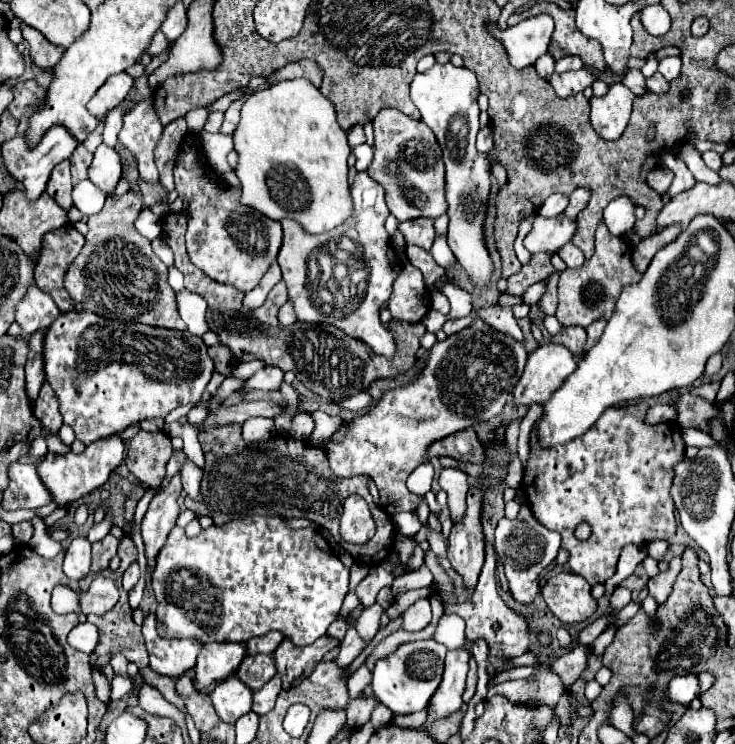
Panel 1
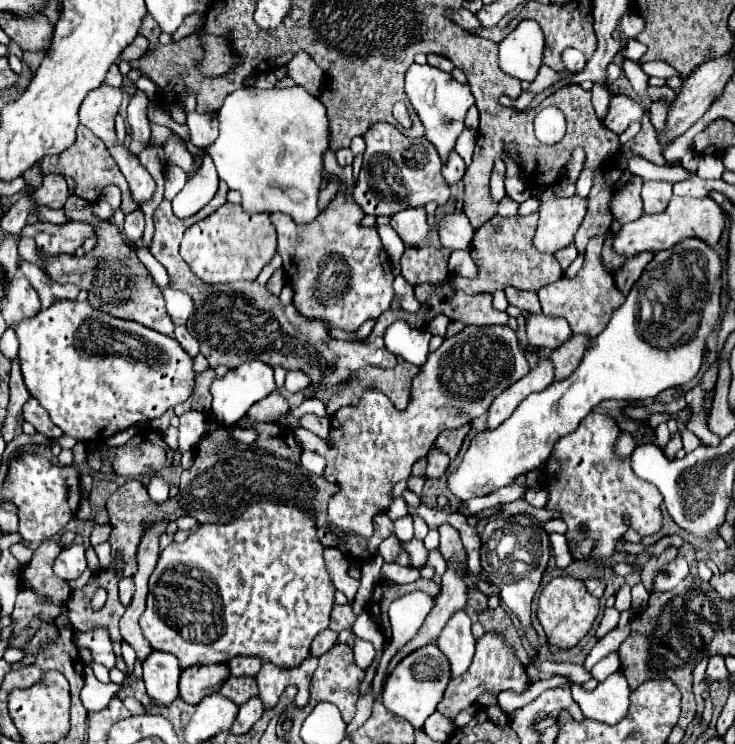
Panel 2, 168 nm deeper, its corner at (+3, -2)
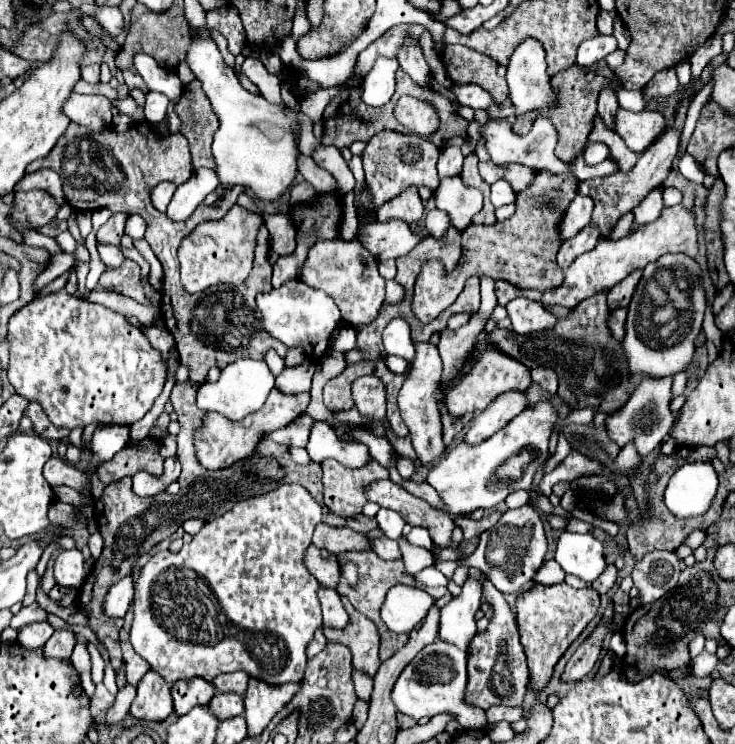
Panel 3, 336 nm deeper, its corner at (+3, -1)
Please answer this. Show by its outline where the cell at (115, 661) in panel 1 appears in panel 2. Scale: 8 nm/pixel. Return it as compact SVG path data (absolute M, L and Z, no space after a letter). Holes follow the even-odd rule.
M99 627L99 629L93 629L89 633L75 633L75 645L77 647L89 647L95 663L105 665L107 669L113 669L117 663L117 657L113 653L113 645L111 645L107 629Z

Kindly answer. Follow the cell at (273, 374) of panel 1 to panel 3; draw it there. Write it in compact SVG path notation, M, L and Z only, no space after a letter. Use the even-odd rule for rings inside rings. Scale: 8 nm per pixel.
M239 360L239 362L233 362L227 368L223 368L221 378L215 384L205 382L199 386L197 408L207 410L207 412L215 410L229 420L241 420L247 414L257 412L265 404L273 386L275 386L275 376L267 368L265 360Z

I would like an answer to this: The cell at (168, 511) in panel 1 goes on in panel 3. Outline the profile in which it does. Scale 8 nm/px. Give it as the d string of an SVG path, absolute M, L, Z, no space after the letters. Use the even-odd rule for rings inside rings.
M131 610L125 614L125 624L123 624L123 628L121 628L121 648L123 648L123 660L125 660L125 676L127 676L127 682L129 684L133 684L133 686L137 686L139 684L139 680L149 672L149 664L143 660L143 658L139 658L137 654L135 654L135 650L133 650L133 646L131 646L131 642L129 642L129 630L131 630L131 618L133 618L133 614L131 614Z

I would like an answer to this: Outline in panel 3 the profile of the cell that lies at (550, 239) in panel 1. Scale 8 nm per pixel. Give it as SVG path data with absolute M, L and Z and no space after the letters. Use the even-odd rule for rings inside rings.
M577 196L559 224L561 238L567 240L573 238L577 232L581 232L591 222L591 214L593 214L593 198Z

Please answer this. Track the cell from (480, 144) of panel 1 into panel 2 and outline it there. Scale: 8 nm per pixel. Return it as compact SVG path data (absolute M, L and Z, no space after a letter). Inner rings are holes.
M451 153L449 155L449 161L443 165L443 177L449 185L457 183L463 179L463 173L465 173L465 161L461 155L457 153Z

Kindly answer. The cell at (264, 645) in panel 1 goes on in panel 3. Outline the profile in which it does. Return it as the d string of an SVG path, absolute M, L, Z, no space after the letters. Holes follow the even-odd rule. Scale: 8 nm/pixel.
M231 672L231 674L221 674L213 680L213 686L217 692L235 692L235 694L245 694L247 690L249 676L245 672Z

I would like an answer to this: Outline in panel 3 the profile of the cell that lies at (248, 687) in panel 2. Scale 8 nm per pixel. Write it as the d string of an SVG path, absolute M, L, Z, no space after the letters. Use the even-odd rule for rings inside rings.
M219 692L209 702L209 712L219 720L241 716L243 714L243 696L239 696L239 694L221 694Z

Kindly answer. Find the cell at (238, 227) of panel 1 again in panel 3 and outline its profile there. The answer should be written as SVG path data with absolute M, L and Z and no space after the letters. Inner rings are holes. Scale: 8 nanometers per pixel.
M235 204L221 220L199 224L179 248L179 266L181 266L181 284L187 292L203 292L215 284L233 284L239 286L251 272L255 236L261 228L263 218L247 212Z

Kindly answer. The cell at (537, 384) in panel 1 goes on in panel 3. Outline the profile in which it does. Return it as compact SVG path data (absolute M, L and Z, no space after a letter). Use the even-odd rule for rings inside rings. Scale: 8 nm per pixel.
M509 392L495 398L485 412L481 412L469 426L463 442L467 444L481 444L485 438L491 438L501 426L505 426L511 418L521 414L527 406L527 394Z

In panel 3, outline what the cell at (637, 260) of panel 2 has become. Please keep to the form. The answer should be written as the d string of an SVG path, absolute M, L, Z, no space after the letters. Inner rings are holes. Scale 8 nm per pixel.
M633 272L633 274L629 274L629 278L621 280L617 286L613 286L613 288L609 290L609 294L607 294L607 306L609 306L609 310L621 308L621 306L623 306L623 308L629 306L631 296L633 296L633 292L635 292L635 288L637 288L639 278L641 278L641 272Z

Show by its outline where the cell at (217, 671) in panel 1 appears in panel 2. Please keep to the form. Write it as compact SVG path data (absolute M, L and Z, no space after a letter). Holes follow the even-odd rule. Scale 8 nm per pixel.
M215 663L215 665L203 665L203 667L187 667L181 673L179 681L179 695L187 703L197 705L205 695L219 691L221 683L229 679L229 665L227 663Z

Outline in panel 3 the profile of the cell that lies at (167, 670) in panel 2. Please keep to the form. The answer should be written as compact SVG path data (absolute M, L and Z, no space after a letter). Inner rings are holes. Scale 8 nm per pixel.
M149 670L137 686L137 698L133 700L129 714L141 722L163 722L171 712L171 688L157 672Z

